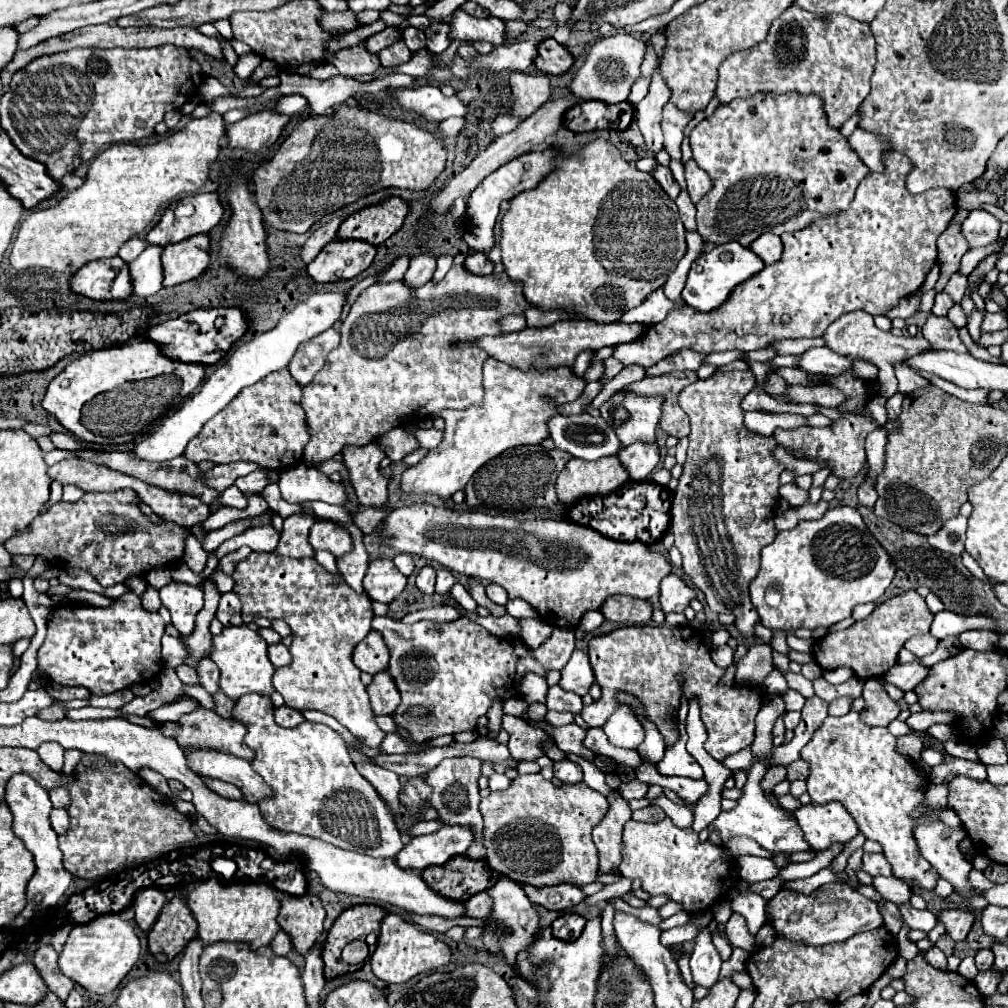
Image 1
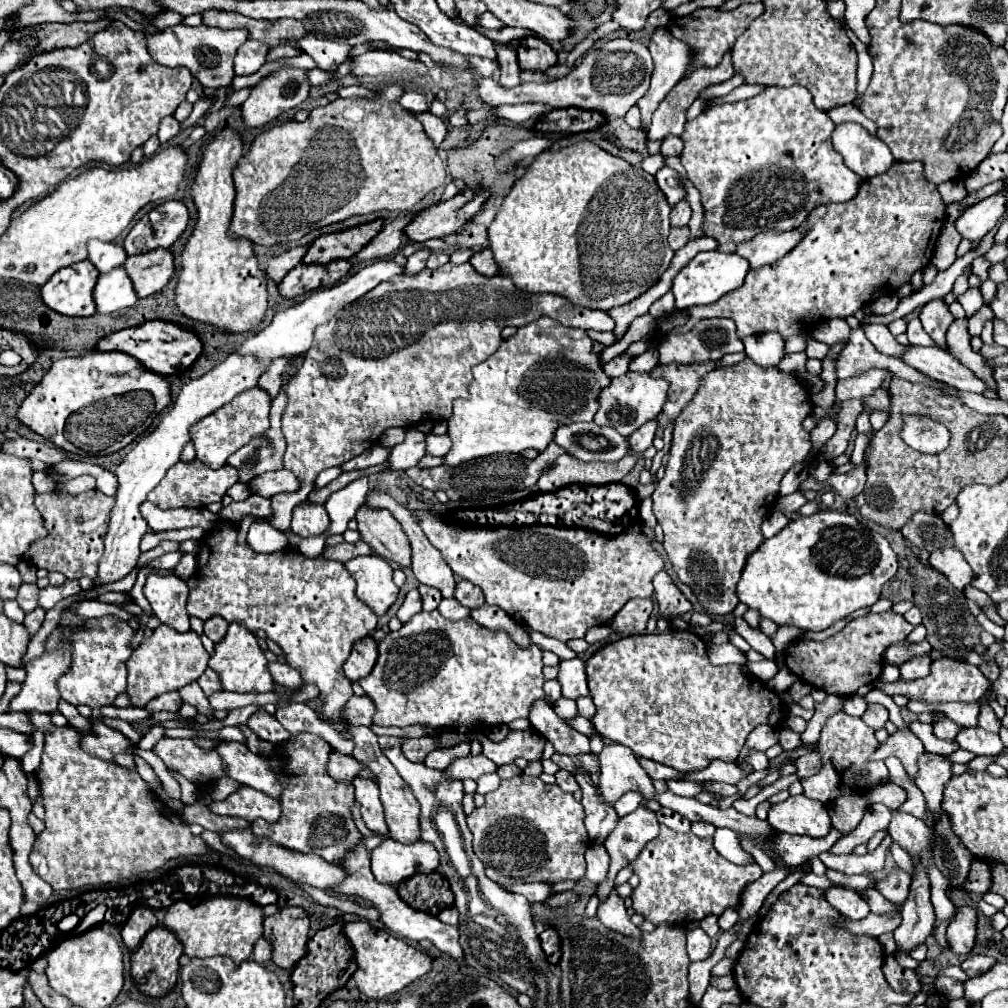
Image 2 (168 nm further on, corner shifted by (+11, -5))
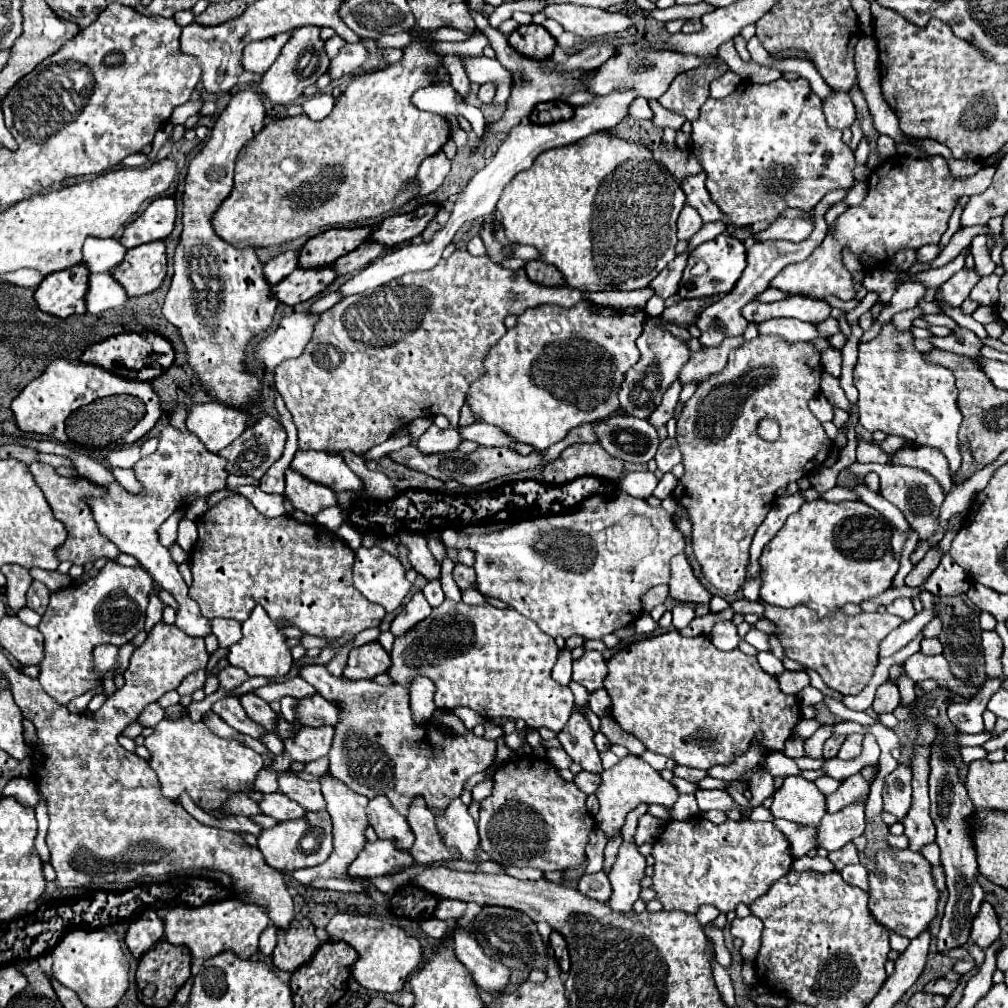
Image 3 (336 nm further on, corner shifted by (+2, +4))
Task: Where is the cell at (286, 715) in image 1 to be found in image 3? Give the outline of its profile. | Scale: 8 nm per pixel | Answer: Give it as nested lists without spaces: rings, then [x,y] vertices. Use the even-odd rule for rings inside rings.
[[[247,693],[247,695],[241,697],[241,705],[243,705],[243,709],[247,711],[247,715],[249,715],[257,725],[261,725],[265,731],[277,733],[277,713],[269,707],[267,701],[259,699],[259,697],[253,695],[253,693]]]

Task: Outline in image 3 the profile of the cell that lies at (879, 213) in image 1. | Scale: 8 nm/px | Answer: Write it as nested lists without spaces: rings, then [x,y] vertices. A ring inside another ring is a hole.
[[[909,155],[891,157],[871,171],[869,195],[865,197],[865,201],[841,213],[829,229],[825,241],[805,261],[791,263],[781,269],[769,285],[783,291],[787,297],[805,295],[811,299],[825,299],[827,295],[835,295],[843,301],[853,299],[853,273],[843,263],[843,249],[851,249],[851,253],[859,261],[861,271],[865,271],[863,255],[869,255],[875,265],[881,267],[885,263],[885,255],[889,263],[891,257],[895,257],[899,251],[939,243],[941,235],[947,231],[947,223],[957,205],[957,199],[961,195],[983,193],[991,185],[993,173],[995,169],[983,167],[977,175],[955,181],[949,177],[947,163],[939,155],[921,159]]]

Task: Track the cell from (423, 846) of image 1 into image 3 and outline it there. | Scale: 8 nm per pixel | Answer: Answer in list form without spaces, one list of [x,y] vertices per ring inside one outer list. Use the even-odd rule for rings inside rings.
[[[379,839],[359,853],[357,861],[349,867],[349,873],[353,873],[353,877],[381,877],[411,865],[415,865],[415,859],[407,849],[399,849],[397,841]]]

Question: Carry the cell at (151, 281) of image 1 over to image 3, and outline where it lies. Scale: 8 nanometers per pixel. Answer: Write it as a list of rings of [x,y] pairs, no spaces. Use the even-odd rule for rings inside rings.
[[[95,273],[89,277],[87,313],[101,313],[123,305],[129,299],[127,291],[111,273]]]

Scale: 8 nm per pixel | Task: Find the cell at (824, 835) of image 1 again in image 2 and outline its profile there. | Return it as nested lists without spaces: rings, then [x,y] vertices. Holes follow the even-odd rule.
[[[804,794],[790,796],[788,800],[774,804],[768,810],[766,820],[772,828],[786,834],[806,834],[820,838],[830,830],[828,808],[822,806],[822,802],[806,798]]]

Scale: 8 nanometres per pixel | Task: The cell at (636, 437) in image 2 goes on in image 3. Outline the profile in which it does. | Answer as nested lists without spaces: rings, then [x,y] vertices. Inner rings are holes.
[[[675,381],[675,385],[671,385],[667,391],[665,391],[665,397],[663,397],[663,401],[661,401],[661,405],[651,413],[651,417],[649,417],[649,423],[655,427],[655,429],[661,429],[671,417],[673,417],[673,411],[675,411],[675,407],[677,407],[677,403],[679,403],[679,393],[681,393],[681,385],[677,385],[677,381]]]

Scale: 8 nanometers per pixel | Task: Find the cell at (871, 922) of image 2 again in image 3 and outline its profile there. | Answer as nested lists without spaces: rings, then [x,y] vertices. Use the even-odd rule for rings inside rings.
[[[917,859],[917,867],[913,867],[913,875],[875,875],[871,877],[871,897],[869,897],[869,909],[871,913],[893,931],[901,933],[903,937],[911,939],[917,937],[921,931],[925,931],[931,921],[937,915],[937,901],[939,891],[933,885],[929,861]]]

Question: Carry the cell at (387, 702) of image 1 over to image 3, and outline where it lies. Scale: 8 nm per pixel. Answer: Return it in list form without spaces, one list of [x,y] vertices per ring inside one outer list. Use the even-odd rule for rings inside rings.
[[[313,695],[301,699],[297,707],[299,725],[321,727],[321,725],[337,725],[339,723],[339,705],[335,701],[327,701],[321,695]]]

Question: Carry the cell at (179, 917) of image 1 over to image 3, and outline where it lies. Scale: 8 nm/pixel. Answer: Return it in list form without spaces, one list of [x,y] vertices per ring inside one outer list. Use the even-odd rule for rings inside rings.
[[[161,939],[151,951],[147,951],[139,959],[139,969],[137,969],[137,995],[143,1003],[155,1005],[155,1007],[167,1007],[173,999],[175,993],[181,989],[181,985],[191,977],[191,953],[185,945],[171,945],[169,941]]]

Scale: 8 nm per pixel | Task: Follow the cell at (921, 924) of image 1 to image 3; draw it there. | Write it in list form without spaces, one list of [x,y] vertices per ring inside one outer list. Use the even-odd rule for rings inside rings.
[[[861,863],[859,865],[847,865],[845,869],[841,869],[841,877],[845,883],[855,885],[855,887],[869,893],[869,871]]]

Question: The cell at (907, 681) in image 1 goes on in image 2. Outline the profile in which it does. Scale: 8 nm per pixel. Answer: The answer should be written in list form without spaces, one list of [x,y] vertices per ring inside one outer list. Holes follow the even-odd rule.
[[[922,654],[922,656],[914,656],[912,660],[900,664],[900,678],[902,680],[914,680],[914,678],[924,678],[930,670],[932,658],[930,654]]]

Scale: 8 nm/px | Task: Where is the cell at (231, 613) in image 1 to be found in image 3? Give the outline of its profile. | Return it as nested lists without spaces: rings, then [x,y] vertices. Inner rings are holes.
[[[217,617],[211,621],[211,627],[213,627],[213,633],[217,635],[221,647],[229,647],[241,639],[241,623],[235,619]]]

